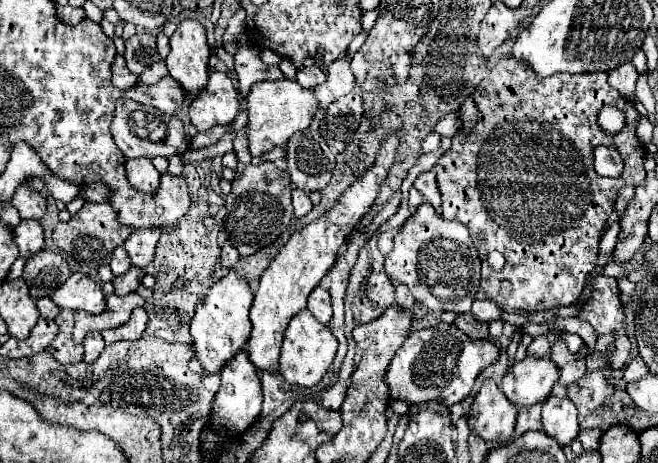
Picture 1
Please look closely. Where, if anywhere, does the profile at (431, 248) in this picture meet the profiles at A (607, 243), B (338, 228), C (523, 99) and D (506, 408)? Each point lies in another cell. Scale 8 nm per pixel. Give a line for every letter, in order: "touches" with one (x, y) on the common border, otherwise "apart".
A: apart
B: apart
C: touches (474, 246)
D: apart

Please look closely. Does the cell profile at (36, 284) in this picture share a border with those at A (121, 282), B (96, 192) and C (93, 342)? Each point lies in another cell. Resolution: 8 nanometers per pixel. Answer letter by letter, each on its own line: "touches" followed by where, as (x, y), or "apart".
A: apart
B: apart
C: apart

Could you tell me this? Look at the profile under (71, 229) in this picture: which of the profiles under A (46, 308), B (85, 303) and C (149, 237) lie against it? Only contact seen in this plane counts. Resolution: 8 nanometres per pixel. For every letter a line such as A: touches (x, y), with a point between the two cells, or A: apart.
A: apart
B: touches (88, 275)
C: touches (127, 238)

